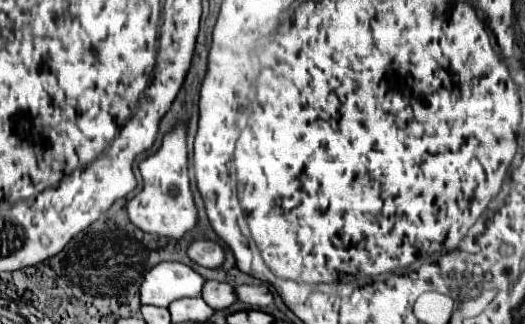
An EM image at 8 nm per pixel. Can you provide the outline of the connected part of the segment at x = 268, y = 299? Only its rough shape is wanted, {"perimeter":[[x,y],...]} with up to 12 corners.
{"perimeter":[[238,286],[238,300],[266,308],[274,302],[262,286]]}

